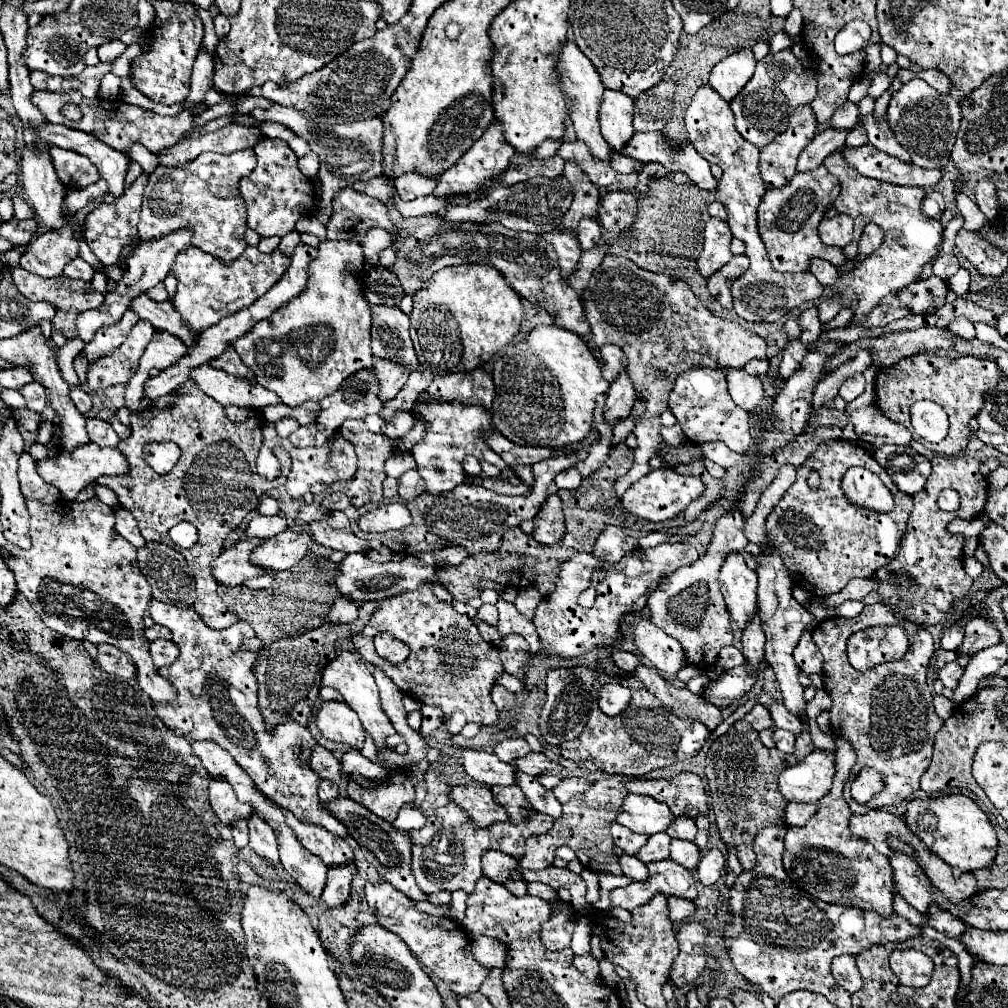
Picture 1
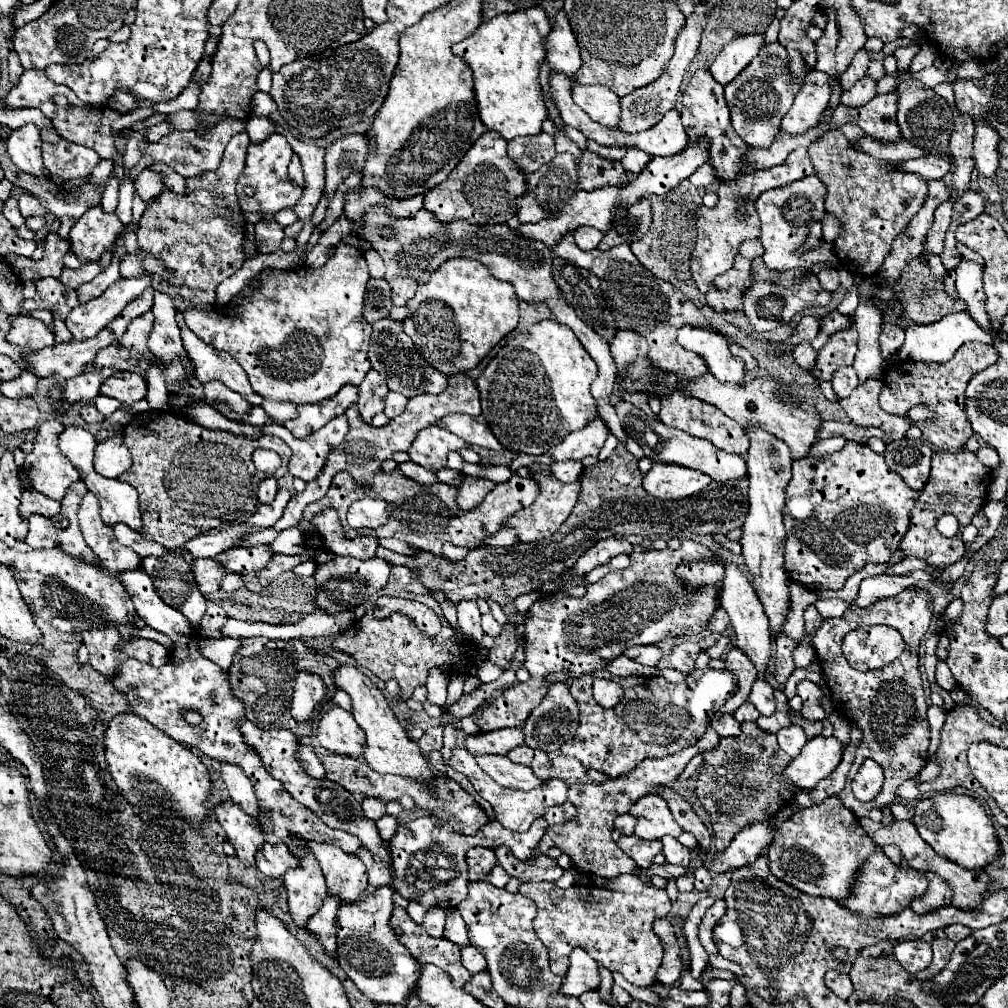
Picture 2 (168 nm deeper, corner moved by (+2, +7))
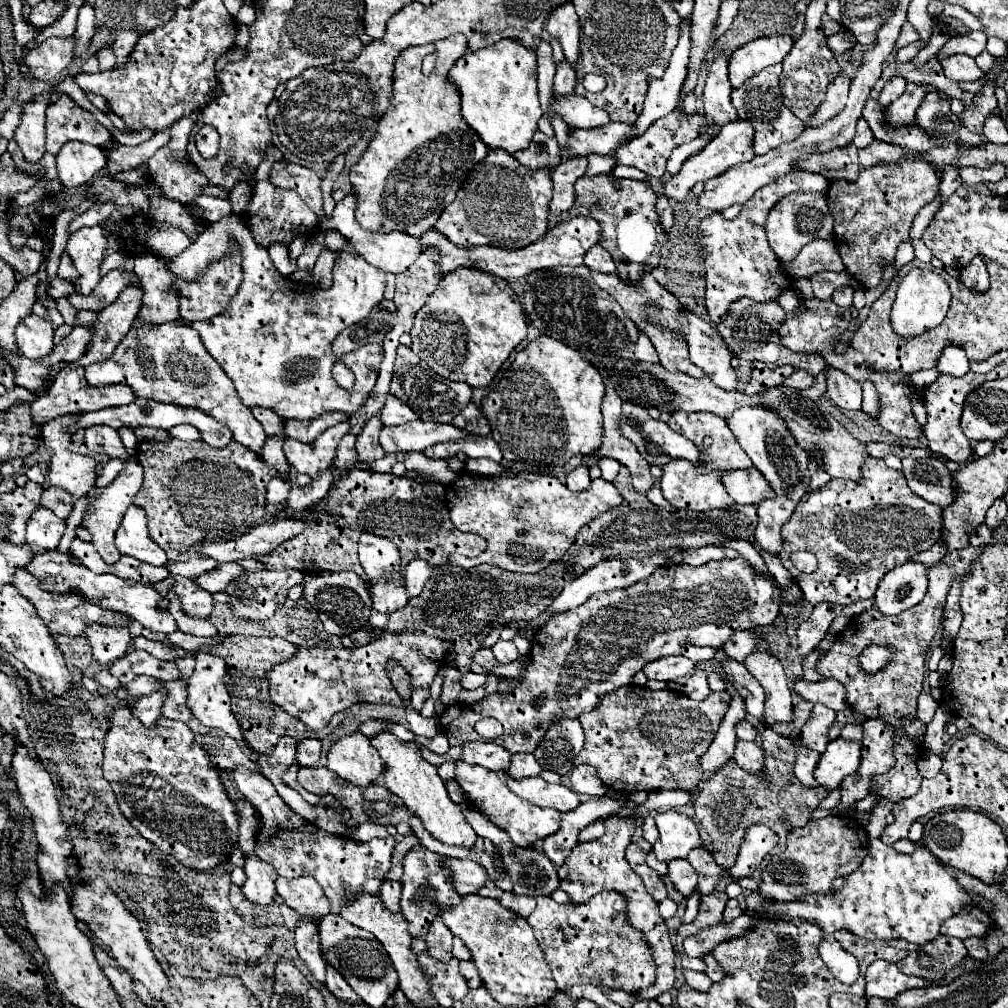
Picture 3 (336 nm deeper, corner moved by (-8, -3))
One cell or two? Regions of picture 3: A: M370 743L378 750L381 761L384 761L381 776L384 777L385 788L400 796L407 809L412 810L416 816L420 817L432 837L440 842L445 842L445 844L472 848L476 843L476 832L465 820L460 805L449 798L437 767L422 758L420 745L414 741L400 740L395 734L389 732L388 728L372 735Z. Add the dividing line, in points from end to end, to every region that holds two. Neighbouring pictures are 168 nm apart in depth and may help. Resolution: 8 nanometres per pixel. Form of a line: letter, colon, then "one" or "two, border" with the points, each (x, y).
A: one

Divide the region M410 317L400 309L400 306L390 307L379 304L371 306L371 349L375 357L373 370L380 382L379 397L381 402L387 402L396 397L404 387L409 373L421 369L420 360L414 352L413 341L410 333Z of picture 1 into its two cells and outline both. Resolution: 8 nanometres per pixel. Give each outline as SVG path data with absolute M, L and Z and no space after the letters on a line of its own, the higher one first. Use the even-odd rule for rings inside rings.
M371 306L371 349L374 357L401 363L411 371L421 369L409 327L410 317L400 306Z
M375 358L372 369L376 373L377 382L380 382L381 402L387 402L396 397L411 372L409 367L401 366L401 363L391 362L386 358Z

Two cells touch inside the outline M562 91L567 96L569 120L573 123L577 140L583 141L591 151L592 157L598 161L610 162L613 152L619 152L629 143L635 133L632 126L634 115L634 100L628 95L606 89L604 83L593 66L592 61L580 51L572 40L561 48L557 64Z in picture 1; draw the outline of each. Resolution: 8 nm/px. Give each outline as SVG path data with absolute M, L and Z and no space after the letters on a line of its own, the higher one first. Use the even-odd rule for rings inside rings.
M572 40L566 42L564 48L561 48L557 70L562 91L567 96L568 110L570 112L569 120L573 123L577 140L583 141L589 147L592 157L598 159L598 161L610 162L614 151L612 146L609 146L608 141L604 139L604 135L601 135L600 129L599 112L604 91L606 91L600 73L593 66L592 61L580 51L580 48Z
M613 89L604 91L599 112L600 129L613 151L619 152L632 139L635 133L633 115L633 98Z

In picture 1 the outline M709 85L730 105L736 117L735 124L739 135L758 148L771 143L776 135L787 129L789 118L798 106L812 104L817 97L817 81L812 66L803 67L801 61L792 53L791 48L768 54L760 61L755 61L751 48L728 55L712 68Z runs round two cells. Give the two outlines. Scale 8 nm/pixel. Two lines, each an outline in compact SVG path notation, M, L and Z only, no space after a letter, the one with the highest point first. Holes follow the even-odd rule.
M751 48L728 55L712 68L709 85L730 104L754 76L756 64Z
M787 48L757 61L754 76L729 105L736 117L739 135L761 148L787 129L789 118L798 106L812 104L816 97L817 81L812 66L803 67L791 48Z

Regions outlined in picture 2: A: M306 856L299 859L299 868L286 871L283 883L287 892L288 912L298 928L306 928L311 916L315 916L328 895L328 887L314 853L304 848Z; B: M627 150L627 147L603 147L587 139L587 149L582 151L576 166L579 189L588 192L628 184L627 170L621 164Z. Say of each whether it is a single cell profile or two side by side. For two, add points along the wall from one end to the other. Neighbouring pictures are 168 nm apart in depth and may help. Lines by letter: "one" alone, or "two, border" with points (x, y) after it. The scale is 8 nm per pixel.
A: one
B: two, border (586, 150), (591, 150), (603, 158), (620, 161)

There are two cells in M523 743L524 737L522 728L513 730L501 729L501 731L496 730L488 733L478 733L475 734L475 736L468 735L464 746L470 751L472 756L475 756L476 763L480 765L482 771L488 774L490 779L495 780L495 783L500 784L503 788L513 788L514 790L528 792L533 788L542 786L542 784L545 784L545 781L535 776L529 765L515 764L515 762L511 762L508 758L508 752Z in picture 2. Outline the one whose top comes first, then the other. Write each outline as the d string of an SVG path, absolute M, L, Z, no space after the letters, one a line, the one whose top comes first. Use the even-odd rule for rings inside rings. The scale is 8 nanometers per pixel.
M501 729L488 733L468 735L465 748L472 756L478 755L507 755L512 748L524 743L523 729Z
M478 755L475 759L482 771L503 788L528 792L545 784L534 775L529 765L515 764L507 755Z

